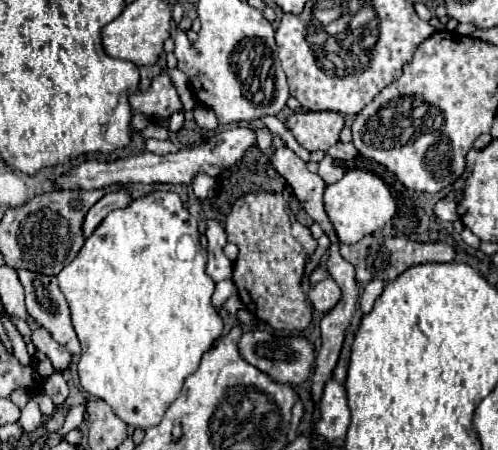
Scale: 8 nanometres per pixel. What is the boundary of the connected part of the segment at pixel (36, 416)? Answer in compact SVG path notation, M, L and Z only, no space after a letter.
M29 399L29 403L25 405L25 409L21 411L21 419L19 419L19 425L23 427L23 431L31 433L31 431L37 431L41 425L43 425L43 415L39 411L39 405Z

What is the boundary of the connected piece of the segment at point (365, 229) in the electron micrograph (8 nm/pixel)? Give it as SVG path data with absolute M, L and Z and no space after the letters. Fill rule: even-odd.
M347 171L345 177L333 185L325 187L325 211L329 215L329 221L335 227L339 243L357 243L359 239L373 235L389 223L397 211L397 205L391 197L391 191L387 185L373 173L367 171Z

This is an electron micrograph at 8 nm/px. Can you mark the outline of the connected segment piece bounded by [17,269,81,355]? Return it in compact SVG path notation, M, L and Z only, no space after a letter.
M19 269L17 273L25 287L27 313L41 327L45 327L57 343L61 343L73 355L79 355L81 353L79 339L71 325L69 305L65 301L65 295L59 289L57 277L39 275L25 269Z

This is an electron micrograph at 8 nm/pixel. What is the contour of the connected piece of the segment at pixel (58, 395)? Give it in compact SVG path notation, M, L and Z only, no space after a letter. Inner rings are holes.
M53 373L49 379L45 379L43 387L51 395L55 405L61 405L67 399L67 381L63 379L61 373Z

